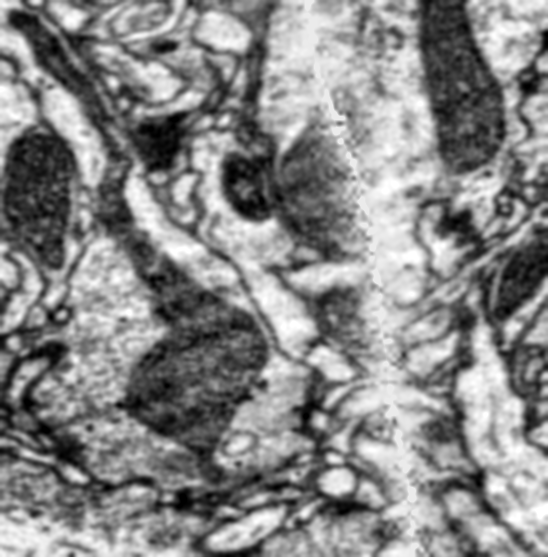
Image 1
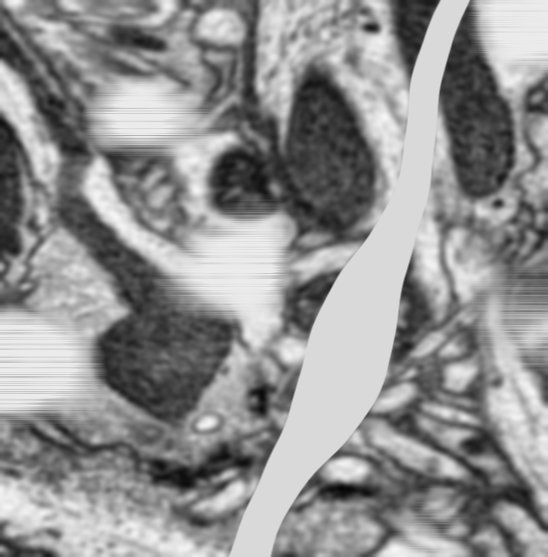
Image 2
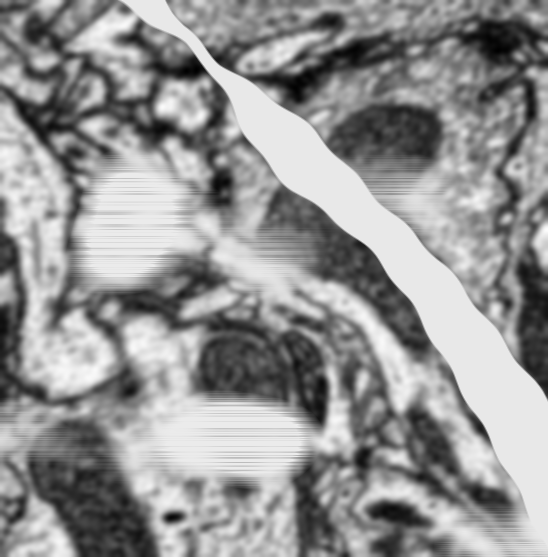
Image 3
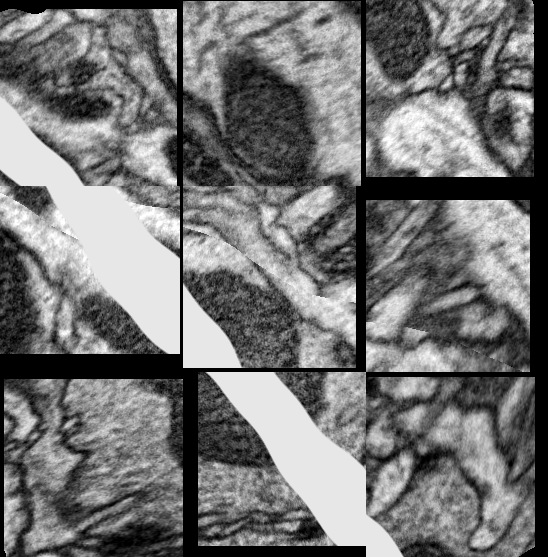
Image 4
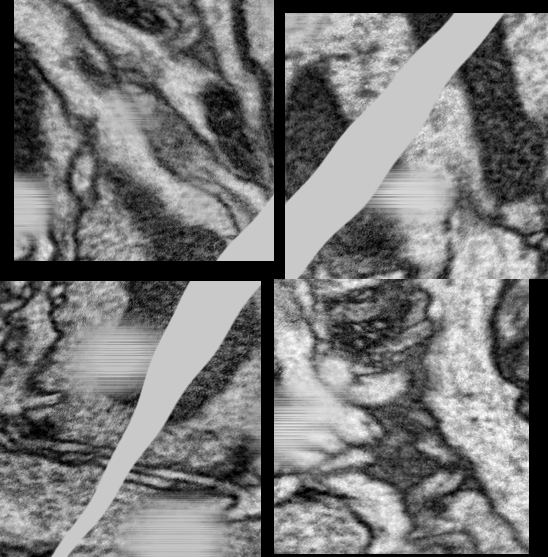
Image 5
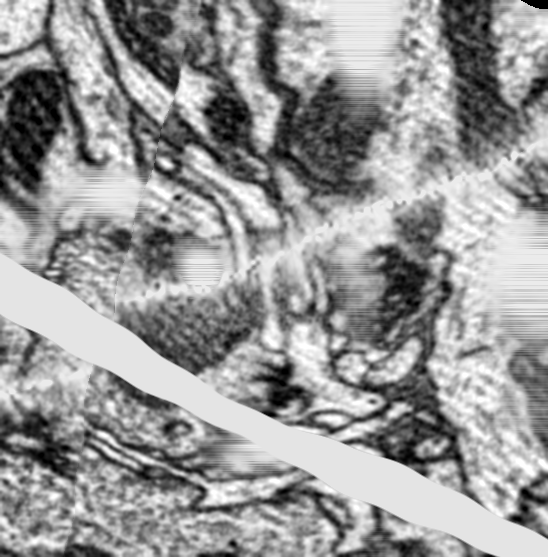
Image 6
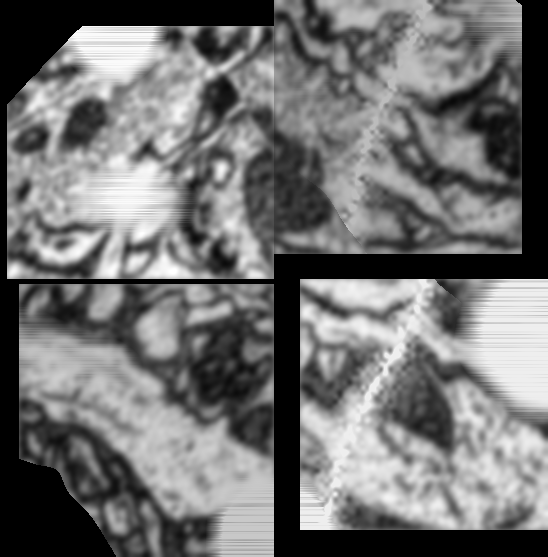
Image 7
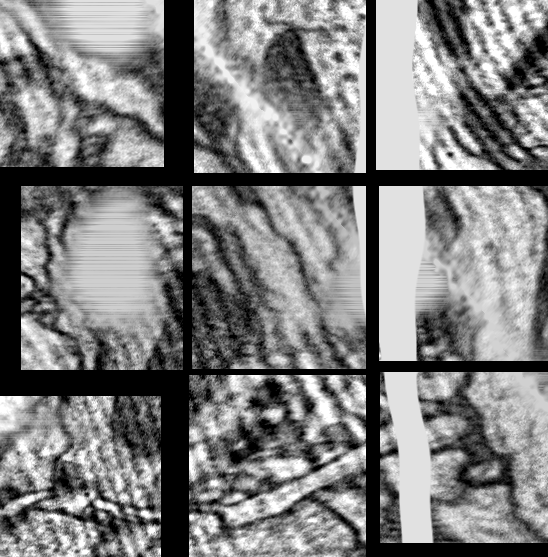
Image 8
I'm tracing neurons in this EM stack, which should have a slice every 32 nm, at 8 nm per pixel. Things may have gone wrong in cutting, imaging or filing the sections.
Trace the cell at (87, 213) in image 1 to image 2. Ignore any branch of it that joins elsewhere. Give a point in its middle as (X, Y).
(43, 212)

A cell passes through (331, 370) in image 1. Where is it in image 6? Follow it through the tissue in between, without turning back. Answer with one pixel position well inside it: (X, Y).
(350, 365)

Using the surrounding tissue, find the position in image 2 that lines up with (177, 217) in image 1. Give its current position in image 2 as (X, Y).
(149, 220)

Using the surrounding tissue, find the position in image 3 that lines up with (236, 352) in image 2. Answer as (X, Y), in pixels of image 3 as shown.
(249, 233)

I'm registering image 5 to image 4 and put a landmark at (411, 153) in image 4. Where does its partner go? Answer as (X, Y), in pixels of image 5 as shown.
(439, 279)

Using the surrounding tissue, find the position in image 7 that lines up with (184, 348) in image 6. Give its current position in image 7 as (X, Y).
(266, 197)

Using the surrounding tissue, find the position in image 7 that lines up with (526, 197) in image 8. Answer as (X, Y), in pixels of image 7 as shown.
(187, 509)

